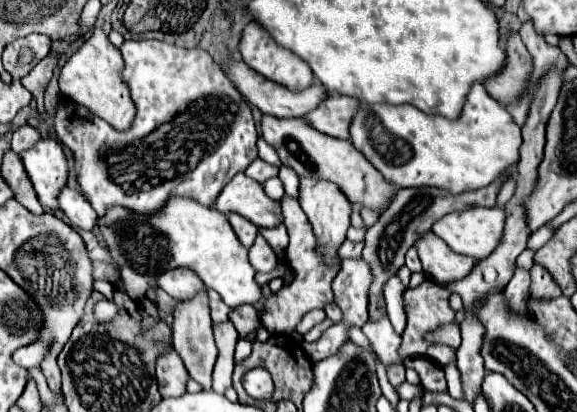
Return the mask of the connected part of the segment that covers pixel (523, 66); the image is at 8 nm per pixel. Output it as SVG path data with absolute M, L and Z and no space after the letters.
M510 34L504 50L506 50L504 68L498 74L486 78L486 82L482 82L486 92L502 106L506 106L506 102L514 102L516 98L520 98L526 86L526 78L532 72L532 58L524 42L520 40L520 34Z

